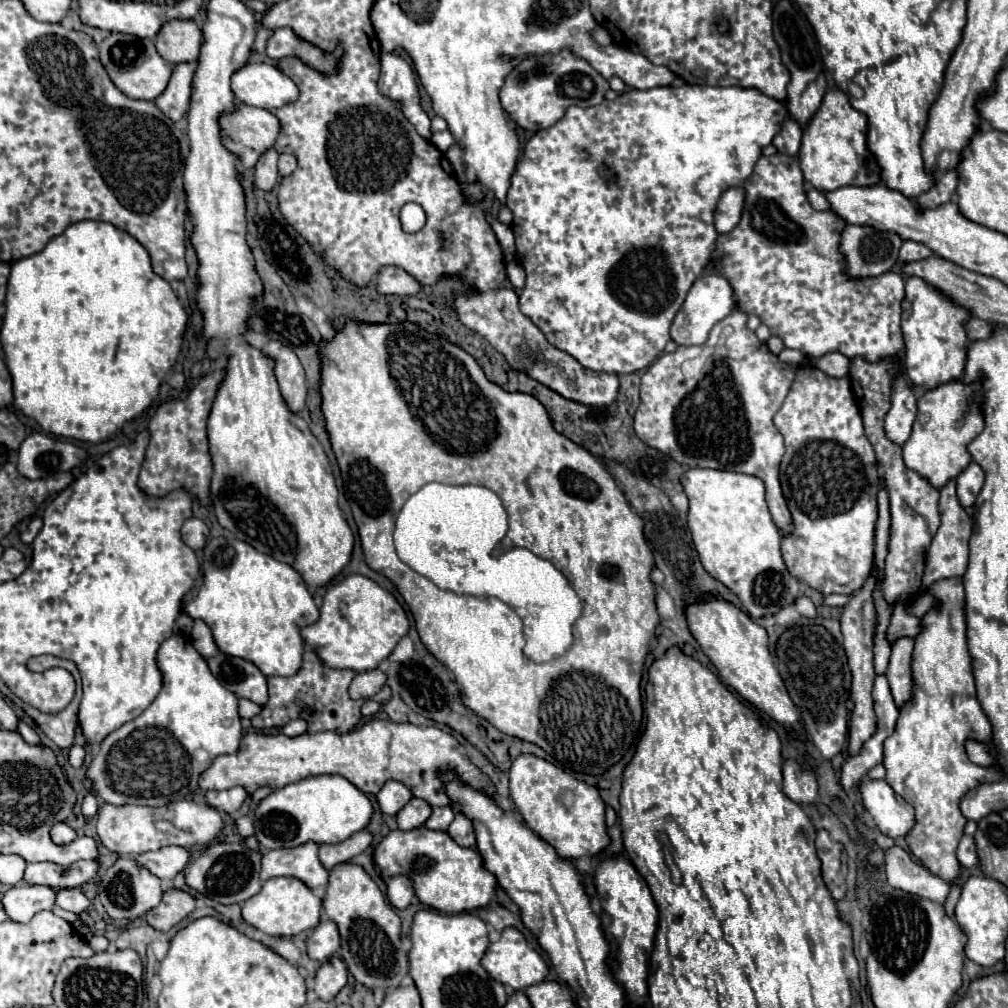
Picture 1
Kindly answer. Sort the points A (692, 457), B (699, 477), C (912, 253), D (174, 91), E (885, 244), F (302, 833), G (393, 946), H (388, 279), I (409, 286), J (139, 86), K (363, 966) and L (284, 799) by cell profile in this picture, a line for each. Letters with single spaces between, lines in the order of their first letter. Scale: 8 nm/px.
A
B
C
D
E
F L
G K
H I
J

